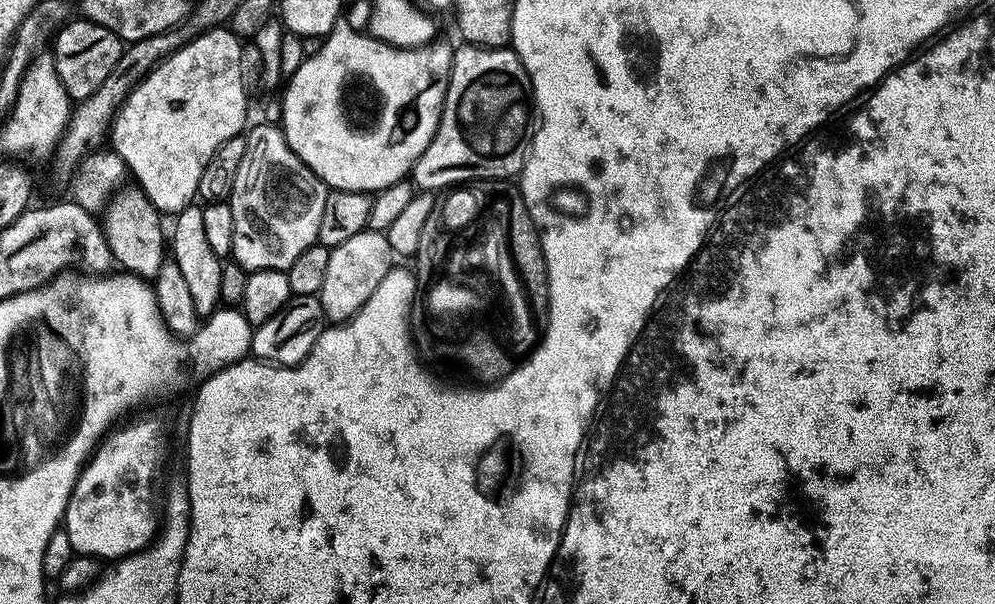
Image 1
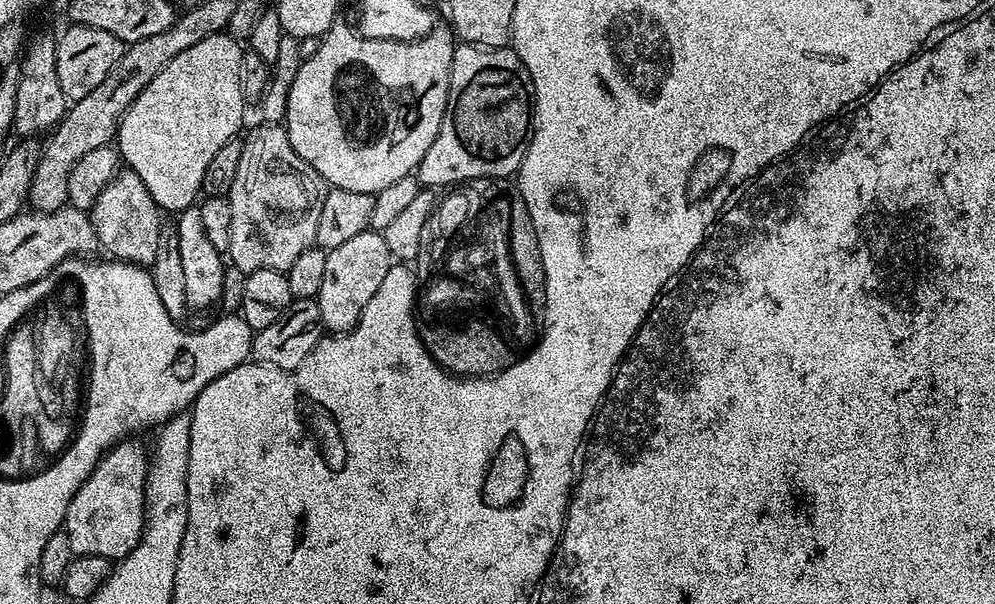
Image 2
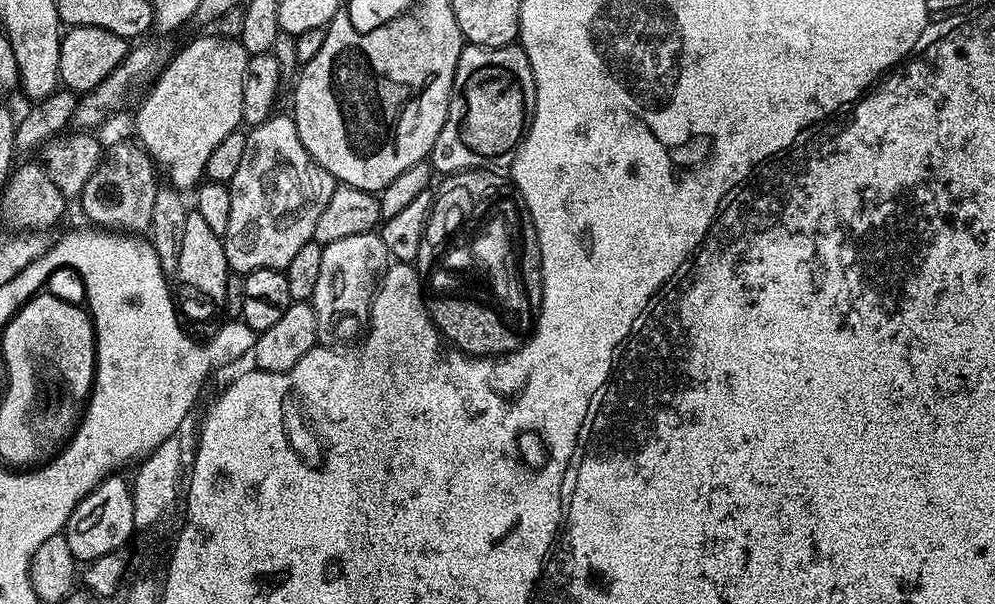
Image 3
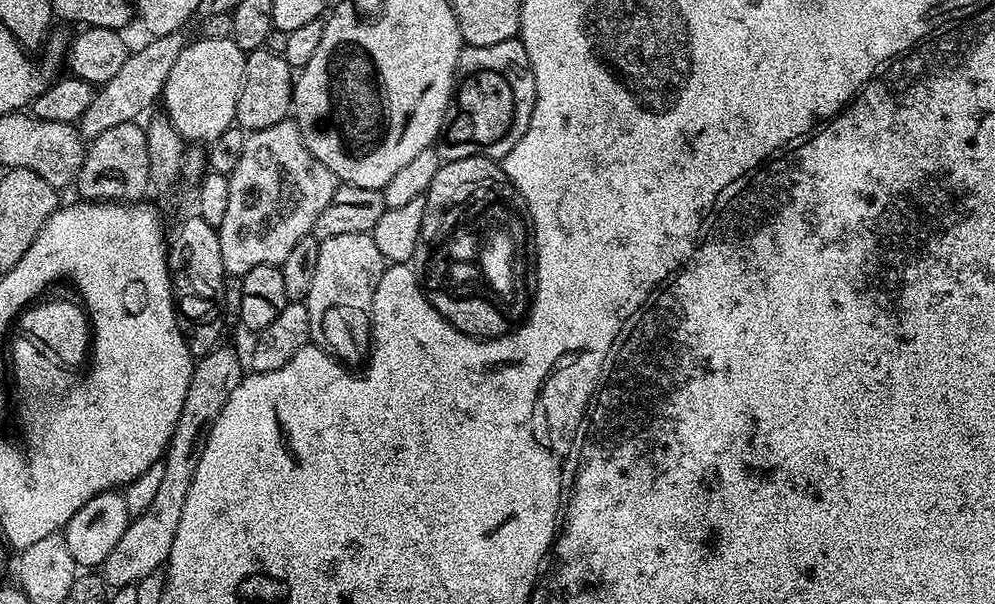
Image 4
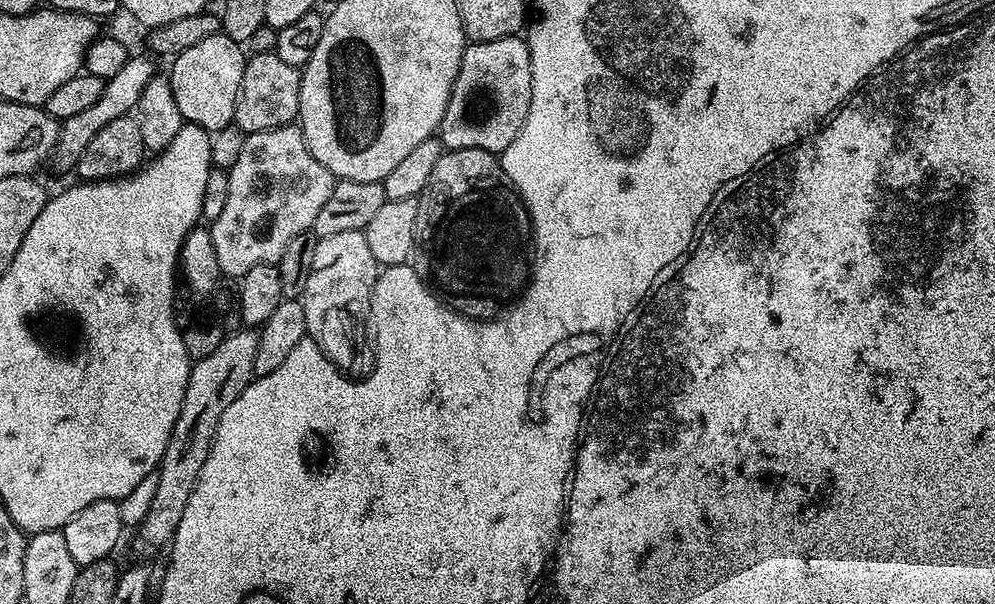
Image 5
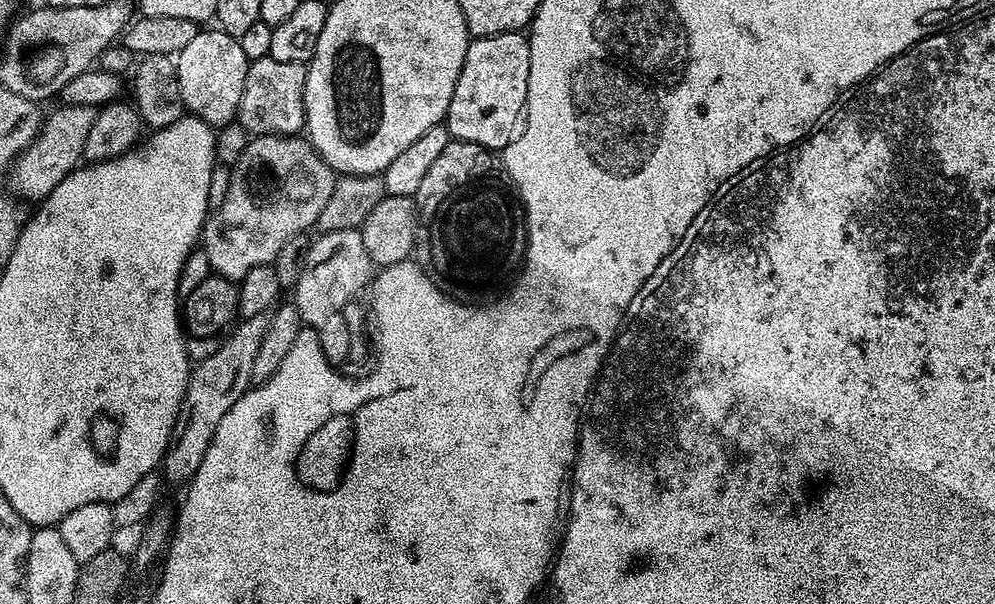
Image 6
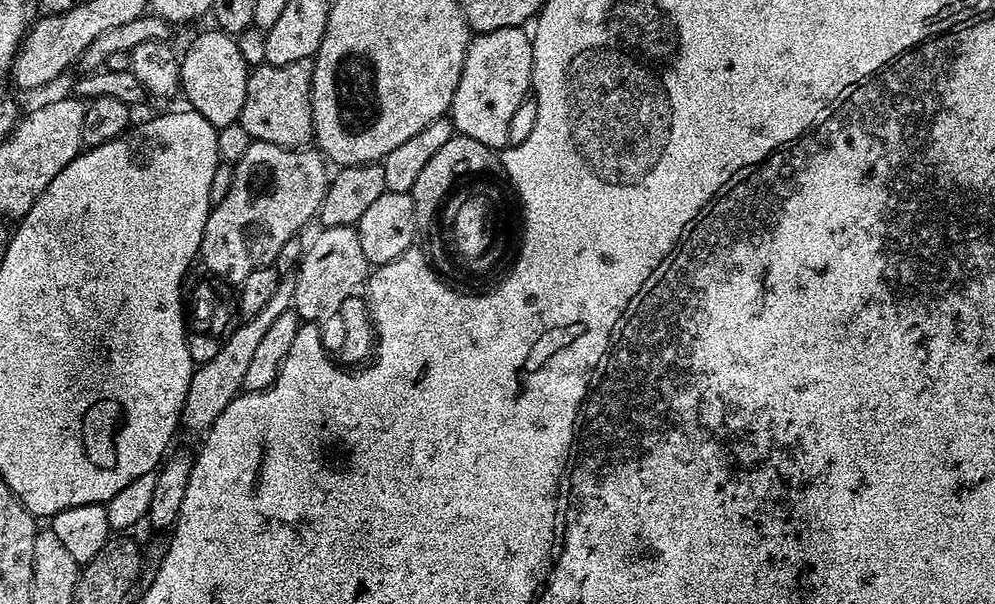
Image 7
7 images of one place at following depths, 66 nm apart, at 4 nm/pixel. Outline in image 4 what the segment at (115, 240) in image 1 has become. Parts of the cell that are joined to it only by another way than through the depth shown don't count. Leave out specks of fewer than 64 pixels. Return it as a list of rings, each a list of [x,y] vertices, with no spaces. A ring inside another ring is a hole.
[[[123,122],[94,137],[87,145],[84,165],[76,175],[74,188],[80,191],[80,200],[93,202],[140,202],[149,191],[150,159],[147,134],[136,122]]]

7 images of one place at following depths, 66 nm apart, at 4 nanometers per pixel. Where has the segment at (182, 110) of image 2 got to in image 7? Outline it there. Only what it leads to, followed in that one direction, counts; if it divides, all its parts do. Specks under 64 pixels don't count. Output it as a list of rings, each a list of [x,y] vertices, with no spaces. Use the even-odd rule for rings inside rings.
[[[219,30],[204,32],[185,52],[182,52],[180,61],[180,87],[182,96],[189,100],[191,111],[202,114],[206,122],[210,122],[219,130],[237,123],[242,114],[242,102],[246,102],[246,86],[250,71],[246,58],[238,50],[235,39],[229,33]]]

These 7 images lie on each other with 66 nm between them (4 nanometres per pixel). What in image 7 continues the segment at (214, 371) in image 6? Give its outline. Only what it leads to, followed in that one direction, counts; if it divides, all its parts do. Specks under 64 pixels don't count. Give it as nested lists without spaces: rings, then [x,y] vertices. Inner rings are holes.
[[[295,271],[283,273],[278,282],[278,290],[274,290],[270,302],[254,318],[244,320],[236,331],[228,335],[221,343],[224,345],[201,368],[199,365],[193,371],[190,390],[186,394],[186,402],[182,409],[182,424],[185,429],[188,427],[192,432],[207,433],[218,418],[218,414],[222,414],[222,410],[226,410],[226,406],[230,406],[233,398],[240,395],[244,387],[246,369],[250,367],[250,358],[258,346],[258,341],[264,337],[266,330],[270,330],[274,318],[279,318],[282,314],[295,309],[294,290],[298,290],[298,278]]]

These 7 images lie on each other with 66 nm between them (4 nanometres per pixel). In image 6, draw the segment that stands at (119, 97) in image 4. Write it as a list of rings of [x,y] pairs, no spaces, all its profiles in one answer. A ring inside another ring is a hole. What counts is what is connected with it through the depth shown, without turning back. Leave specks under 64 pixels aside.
[[[61,105],[60,109],[54,111],[49,117],[45,117],[42,124],[42,129],[39,136],[36,136],[35,142],[31,144],[23,152],[23,154],[15,161],[10,169],[10,182],[16,186],[15,193],[25,201],[39,202],[47,197],[51,190],[62,182],[62,178],[75,171],[75,168],[81,163],[83,159],[84,146],[86,137],[90,134],[90,127],[94,124],[97,109],[88,106],[70,106]]]

